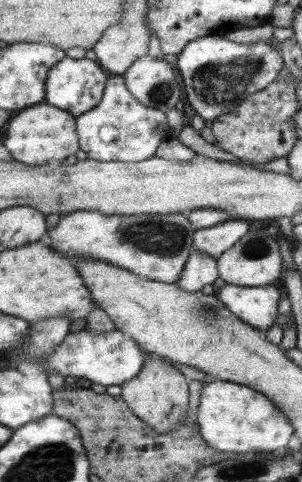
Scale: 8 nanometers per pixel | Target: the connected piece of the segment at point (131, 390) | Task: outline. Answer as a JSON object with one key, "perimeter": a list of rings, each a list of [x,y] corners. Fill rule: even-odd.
{"perimeter":[[[146,356],[146,364],[142,372],[131,381],[124,382],[119,386],[121,390],[120,398],[132,408],[133,414],[137,415],[148,427],[152,427],[157,434],[169,434],[179,427],[179,422],[183,414],[189,408],[189,390],[187,390],[187,378],[176,367],[170,363],[165,363],[161,359],[150,359]],[[179,410],[179,416],[175,412]]]}

